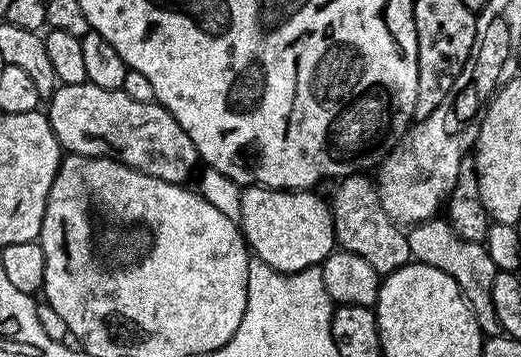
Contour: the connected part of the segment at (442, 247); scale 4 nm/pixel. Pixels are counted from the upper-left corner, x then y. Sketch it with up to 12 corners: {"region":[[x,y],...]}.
{"region":[[445,219],[408,230],[410,258],[451,275],[485,337],[499,270],[484,244]]}

